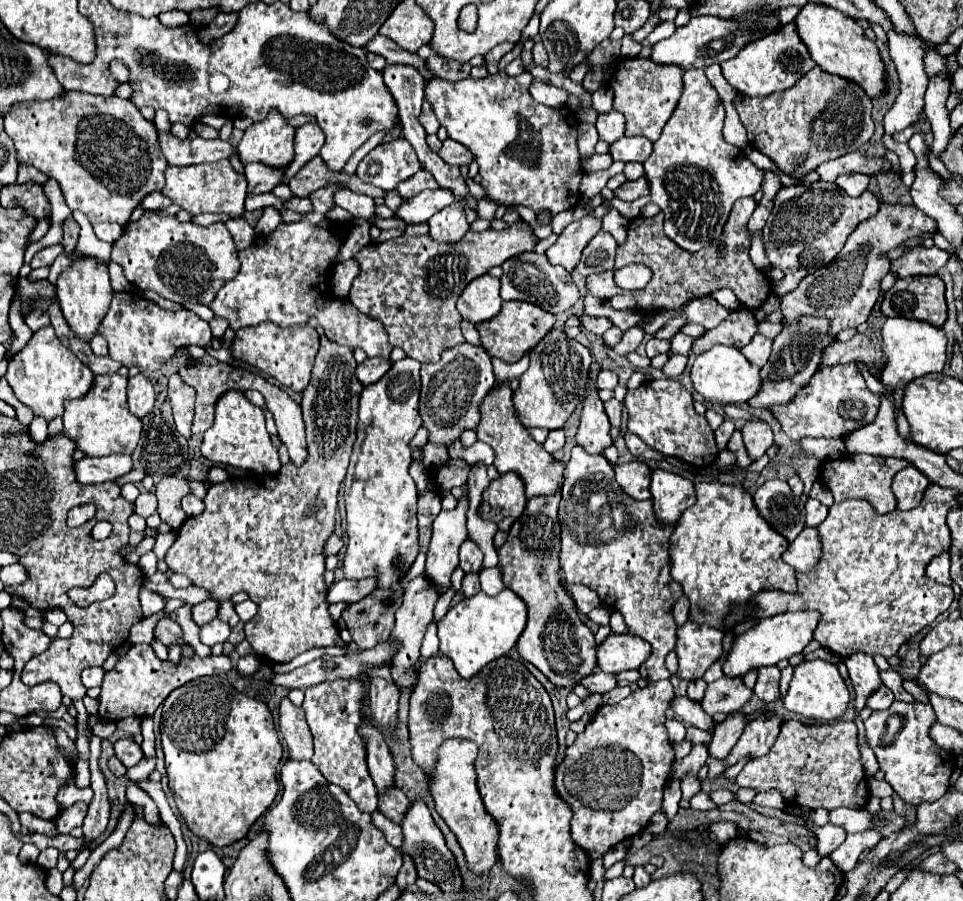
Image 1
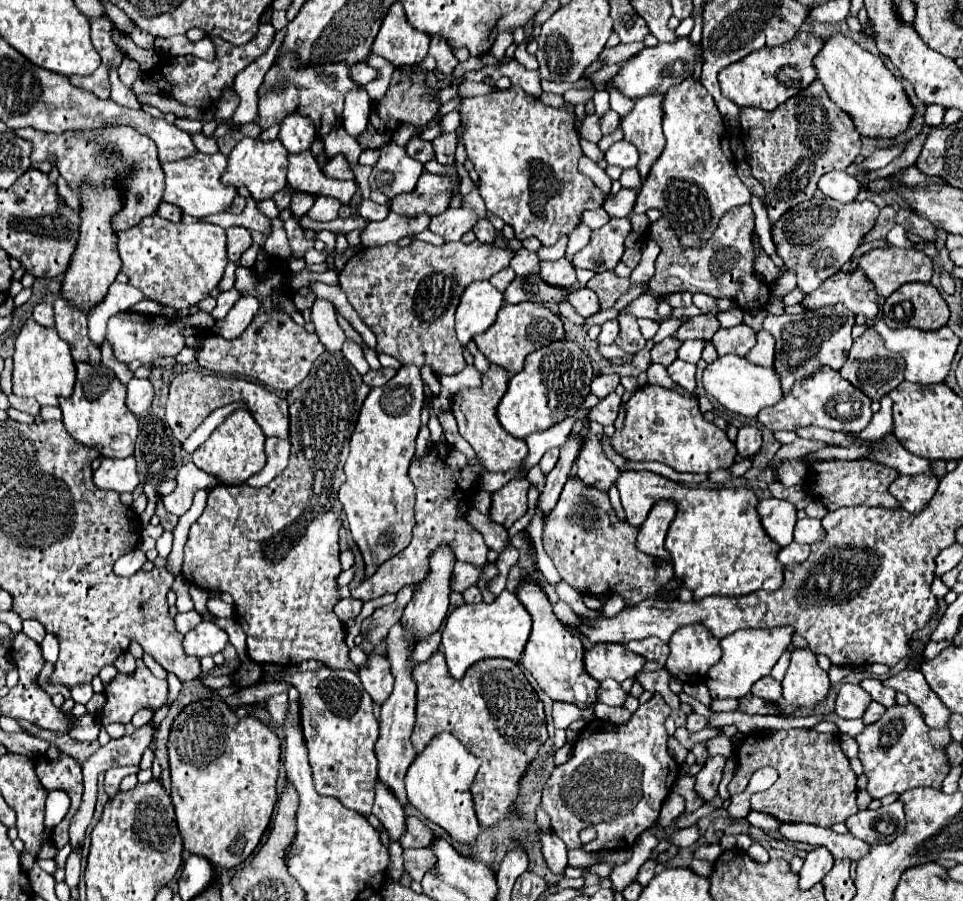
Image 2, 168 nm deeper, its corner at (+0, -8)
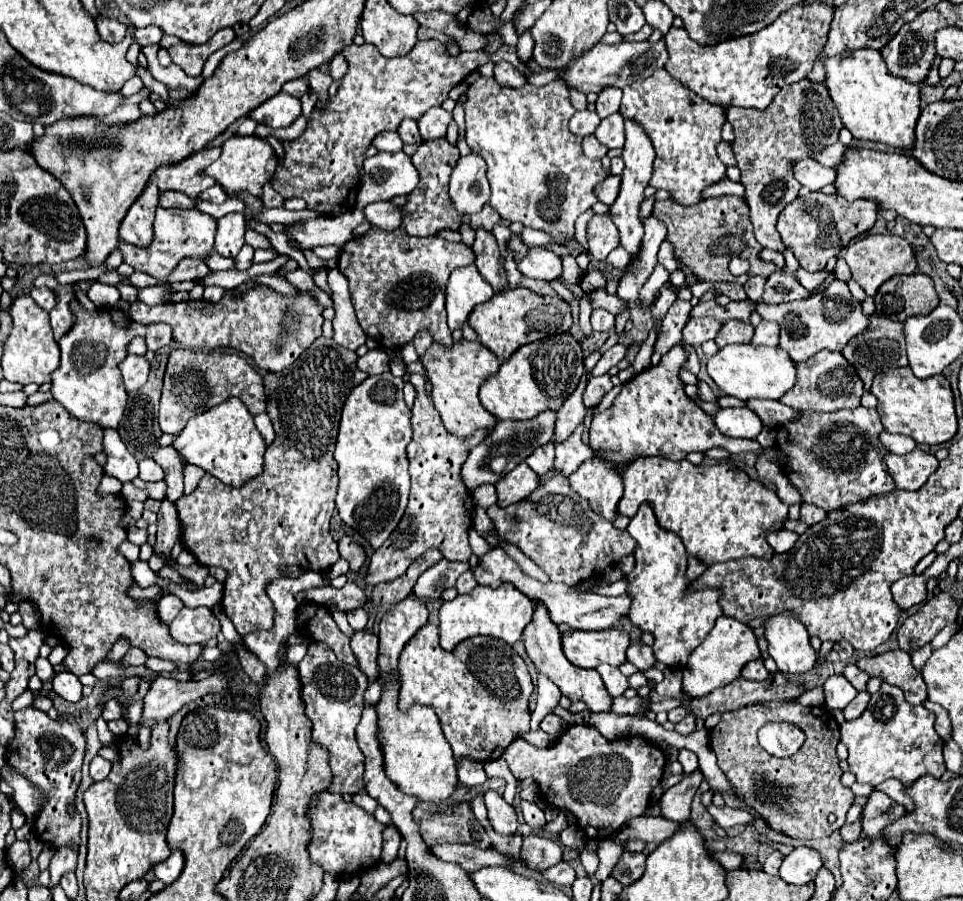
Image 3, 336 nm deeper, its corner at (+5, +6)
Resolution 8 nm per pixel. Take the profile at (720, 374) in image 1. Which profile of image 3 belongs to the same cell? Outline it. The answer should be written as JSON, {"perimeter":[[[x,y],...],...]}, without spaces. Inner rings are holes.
{"perimeter":[[[726,345],[708,359],[708,375],[726,393],[738,399],[780,399],[794,383],[796,369],[790,357],[778,347],[754,347],[754,345]]]}

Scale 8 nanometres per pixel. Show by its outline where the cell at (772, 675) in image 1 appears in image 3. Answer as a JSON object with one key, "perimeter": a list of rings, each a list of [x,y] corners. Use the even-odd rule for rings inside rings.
{"perimeter":[[[758,659],[758,661],[752,661],[750,665],[746,665],[746,669],[742,669],[742,677],[750,679],[750,681],[764,681],[770,677],[770,673],[762,665],[762,659]]]}

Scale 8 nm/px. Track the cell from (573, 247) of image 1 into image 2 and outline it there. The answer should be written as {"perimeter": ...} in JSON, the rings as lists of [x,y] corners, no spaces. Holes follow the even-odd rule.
{"perimeter":[[[567,259],[559,261],[543,261],[541,263],[541,279],[545,283],[551,283],[553,287],[563,287],[569,289],[577,281],[575,277],[575,267]]]}

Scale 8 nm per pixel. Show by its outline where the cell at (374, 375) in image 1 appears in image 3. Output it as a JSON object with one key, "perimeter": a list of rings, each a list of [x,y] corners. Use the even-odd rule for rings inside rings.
{"perimeter":[[[368,351],[364,357],[358,359],[358,369],[366,371],[368,375],[378,375],[384,371],[390,371],[390,357],[384,351]]]}

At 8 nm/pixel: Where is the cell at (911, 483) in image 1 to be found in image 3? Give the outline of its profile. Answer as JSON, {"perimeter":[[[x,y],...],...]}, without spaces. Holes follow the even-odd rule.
{"perimeter":[[[914,449],[908,455],[888,453],[884,461],[896,487],[904,491],[918,491],[930,477],[930,473],[934,473],[938,467],[938,459],[930,453],[924,453],[922,449]]]}

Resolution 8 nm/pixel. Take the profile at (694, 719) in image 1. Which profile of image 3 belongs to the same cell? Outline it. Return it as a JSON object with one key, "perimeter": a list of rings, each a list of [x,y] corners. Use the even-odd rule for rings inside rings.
{"perimeter":[[[632,643],[630,647],[628,647],[628,651],[626,651],[626,659],[632,663],[632,665],[636,665],[636,669],[638,671],[648,671],[648,669],[652,669],[654,667],[654,663],[656,663],[656,657],[654,657],[654,653],[652,653],[652,647],[646,647],[646,645],[642,645],[642,643]]]}

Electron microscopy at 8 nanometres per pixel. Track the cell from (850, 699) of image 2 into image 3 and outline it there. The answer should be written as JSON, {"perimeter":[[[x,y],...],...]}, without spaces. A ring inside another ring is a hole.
{"perimeter":[[[832,675],[828,677],[828,681],[824,683],[824,695],[826,695],[826,705],[828,709],[844,709],[856,695],[856,689],[852,687],[852,683],[844,677],[844,675]],[[836,679],[844,681],[838,683]],[[840,685],[840,687],[838,687]]]}

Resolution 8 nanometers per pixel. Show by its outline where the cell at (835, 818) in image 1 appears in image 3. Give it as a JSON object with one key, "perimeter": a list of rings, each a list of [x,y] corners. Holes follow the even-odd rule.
{"perimeter":[[[872,791],[866,805],[862,807],[862,833],[868,837],[878,837],[884,827],[902,817],[906,809],[890,799],[882,791]]]}

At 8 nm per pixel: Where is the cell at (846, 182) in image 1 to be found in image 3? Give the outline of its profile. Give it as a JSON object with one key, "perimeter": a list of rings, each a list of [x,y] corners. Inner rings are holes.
{"perimeter":[[[804,159],[804,161],[798,161],[798,165],[794,167],[794,177],[798,177],[798,181],[808,191],[818,191],[836,181],[836,171],[830,167],[824,167],[814,159]]]}

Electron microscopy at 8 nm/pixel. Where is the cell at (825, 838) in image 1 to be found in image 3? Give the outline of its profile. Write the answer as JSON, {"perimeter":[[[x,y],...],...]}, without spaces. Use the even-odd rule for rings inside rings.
{"perimeter":[[[796,847],[790,855],[784,857],[780,875],[790,885],[806,885],[806,883],[814,881],[820,867],[822,867],[822,857],[816,849]]]}

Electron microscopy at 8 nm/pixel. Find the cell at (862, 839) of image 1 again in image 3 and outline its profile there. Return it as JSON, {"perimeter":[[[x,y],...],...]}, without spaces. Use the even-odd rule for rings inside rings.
{"perimeter":[[[710,805],[708,811],[710,811],[710,815],[714,817],[714,821],[724,829],[728,829],[729,827],[736,825],[736,823],[744,823],[744,819],[746,819],[746,825],[756,821],[756,815],[752,815],[752,813],[748,813],[748,811],[738,811],[738,809],[730,807],[718,809],[718,807]]]}

